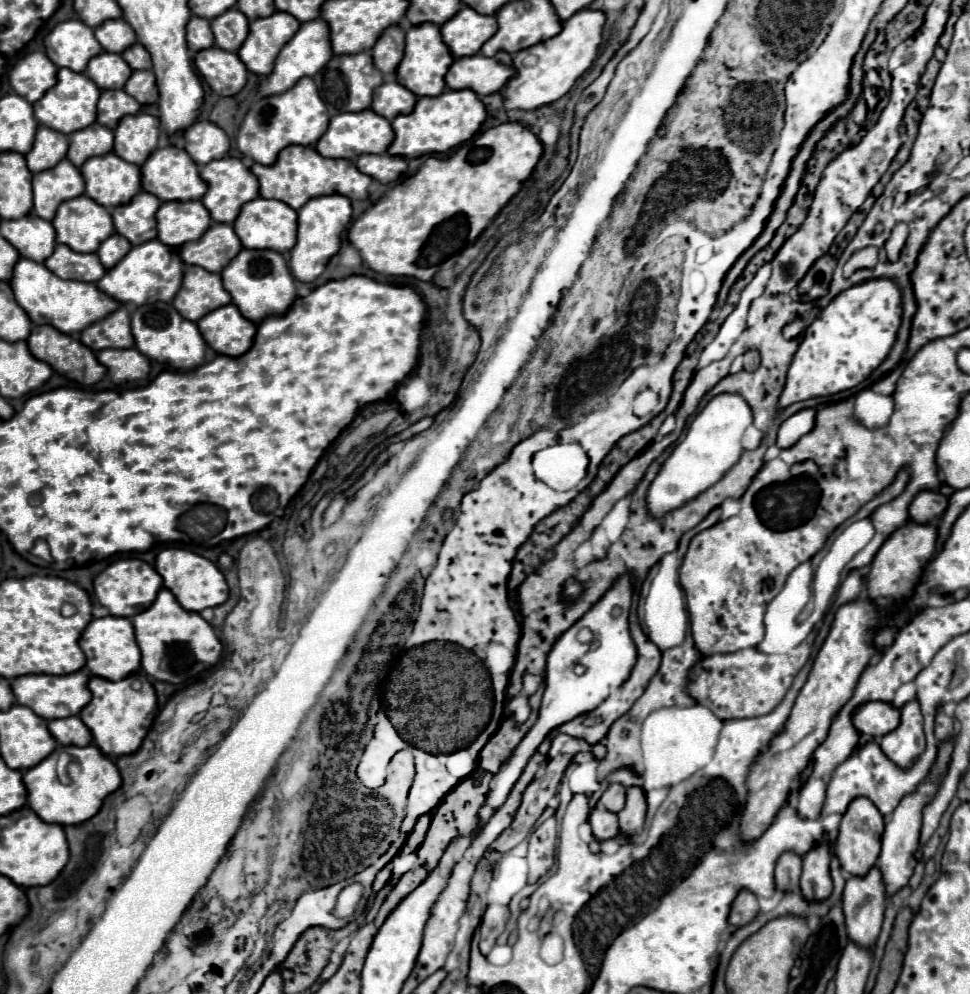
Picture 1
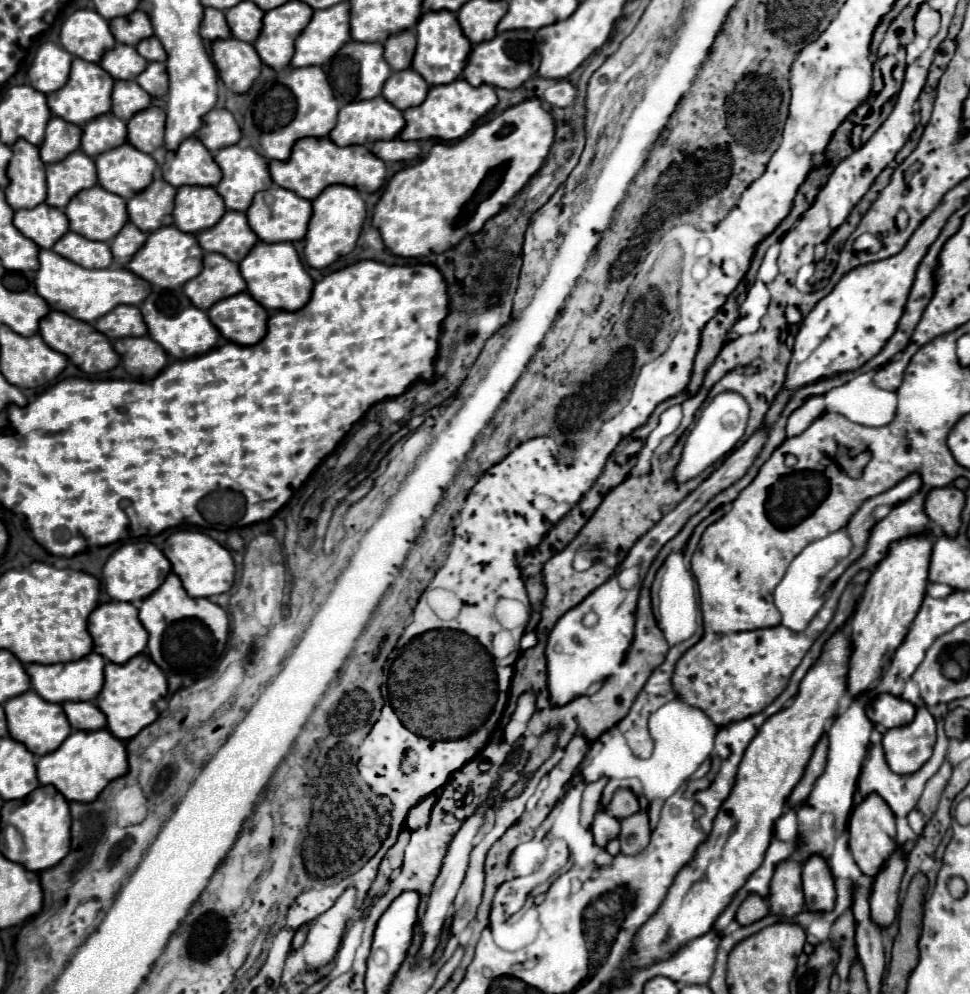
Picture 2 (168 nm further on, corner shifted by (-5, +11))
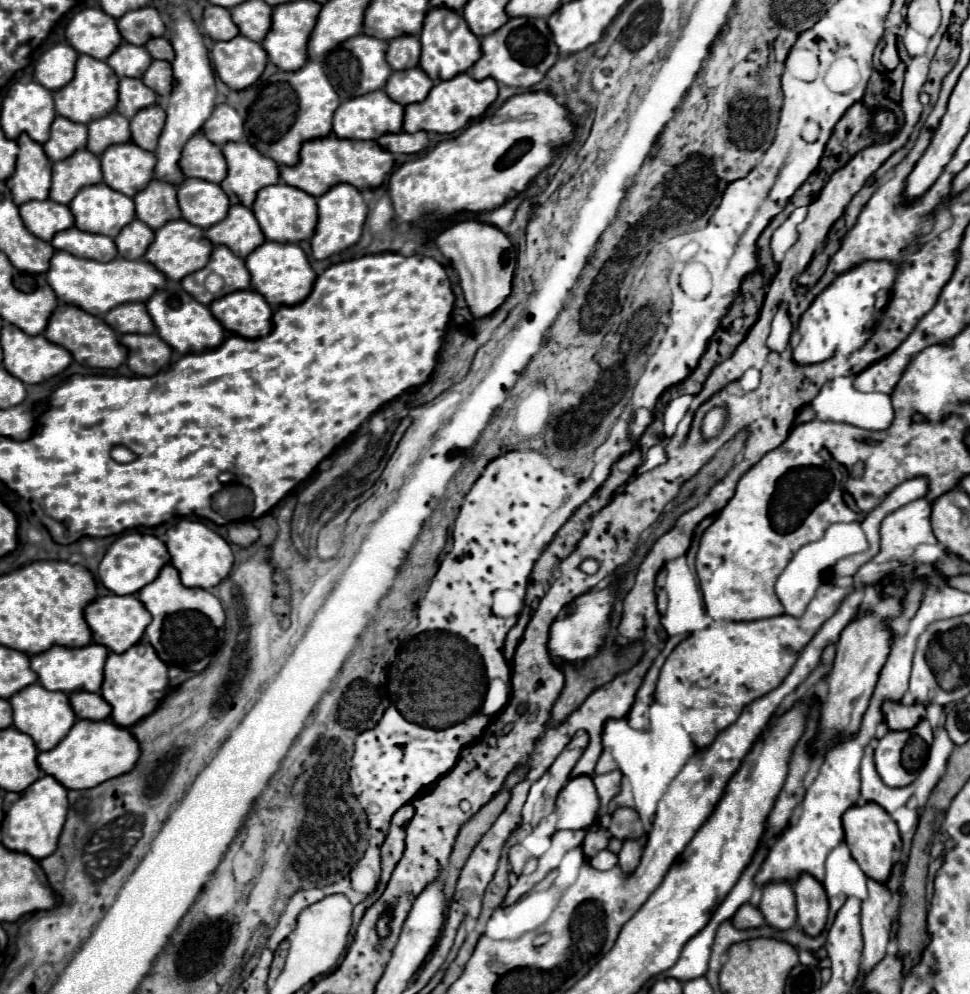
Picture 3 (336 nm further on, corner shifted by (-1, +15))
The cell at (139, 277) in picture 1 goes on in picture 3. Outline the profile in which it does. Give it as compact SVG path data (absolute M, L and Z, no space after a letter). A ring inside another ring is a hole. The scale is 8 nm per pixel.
M181 218L181 220L167 222L163 228L155 232L155 242L149 246L145 260L151 260L151 264L155 264L155 268L159 268L169 280L179 282L187 274L201 270L209 262L211 250L213 250L213 244L207 240L205 230Z

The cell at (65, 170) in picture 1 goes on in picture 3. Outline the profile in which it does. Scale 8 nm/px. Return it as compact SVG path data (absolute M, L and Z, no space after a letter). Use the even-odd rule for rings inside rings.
M79 150L67 160L53 164L53 184L49 198L59 204L69 204L83 186L99 184L103 180L99 156Z

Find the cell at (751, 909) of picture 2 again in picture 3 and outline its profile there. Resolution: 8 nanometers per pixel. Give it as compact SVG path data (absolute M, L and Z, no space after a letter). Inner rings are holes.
M743 904L737 914L733 916L733 926L739 928L739 930L747 930L747 928L757 928L757 926L763 926L765 920L763 920L763 914L759 912L757 906L753 904Z

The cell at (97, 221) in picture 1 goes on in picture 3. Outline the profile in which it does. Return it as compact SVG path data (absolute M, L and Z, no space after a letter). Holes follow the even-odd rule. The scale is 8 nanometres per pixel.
M103 182L81 188L69 208L79 230L111 238L115 238L123 226L135 220L133 198L109 188Z

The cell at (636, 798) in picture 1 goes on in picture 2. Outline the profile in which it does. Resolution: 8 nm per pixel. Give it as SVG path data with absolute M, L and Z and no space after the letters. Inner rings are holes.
M643 808L621 820L621 834L619 834L621 852L627 854L641 852L649 844L649 836L651 836L649 818Z

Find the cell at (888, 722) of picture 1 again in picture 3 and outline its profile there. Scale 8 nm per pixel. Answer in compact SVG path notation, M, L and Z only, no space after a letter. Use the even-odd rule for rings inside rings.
M885 702L883 712L885 712L885 722L889 724L891 730L911 730L925 718L923 704L903 706L901 702Z

